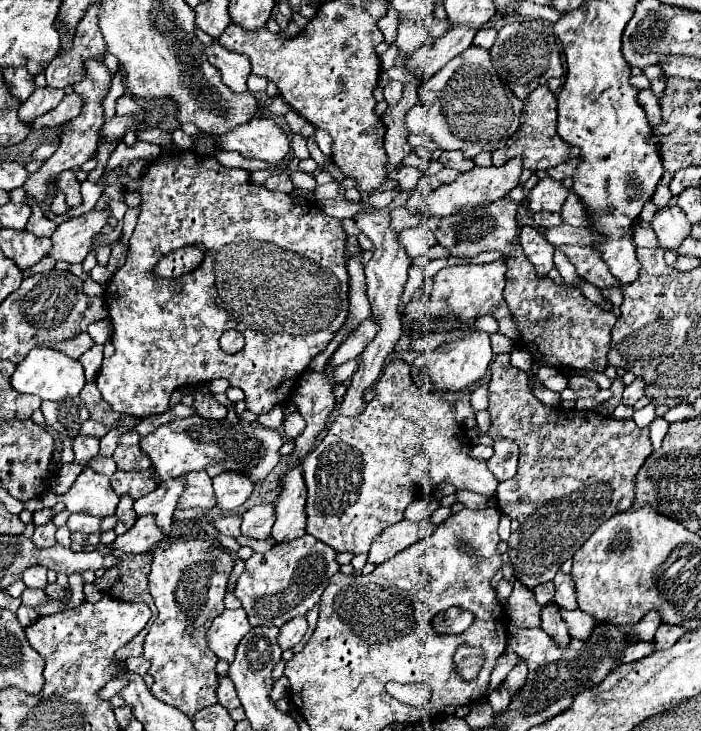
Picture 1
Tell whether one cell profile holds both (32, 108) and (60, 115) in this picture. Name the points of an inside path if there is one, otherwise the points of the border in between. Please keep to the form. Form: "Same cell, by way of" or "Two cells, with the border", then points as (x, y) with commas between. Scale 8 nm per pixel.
Two cells, with the border (32, 127), (33, 122), (38, 117), (41, 117), (42, 115), (49, 113), (52, 109), (55, 109), (60, 104), (60, 101), (62, 101), (65, 95)

